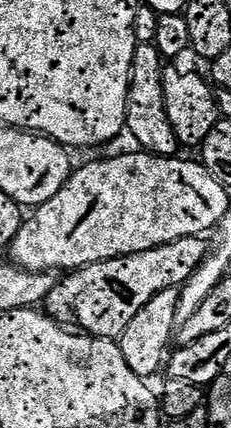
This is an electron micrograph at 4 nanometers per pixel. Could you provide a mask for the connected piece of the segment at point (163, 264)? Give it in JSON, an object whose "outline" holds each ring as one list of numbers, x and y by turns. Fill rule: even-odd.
{"outline":[[205,236,176,239,172,243,164,243,155,249,133,253,127,257,113,257,95,265,86,265,82,269,67,272,63,276,66,278,63,281,61,278,54,284,52,291,46,296,44,312,47,317,57,321,59,325,63,327,77,326,83,334,91,337,121,338,124,327,128,327,128,323,132,323,132,319,136,319,140,307,144,307,153,297,160,295,160,291,178,289,186,284,186,280,198,270,200,263,204,263,208,252,206,240]]}

